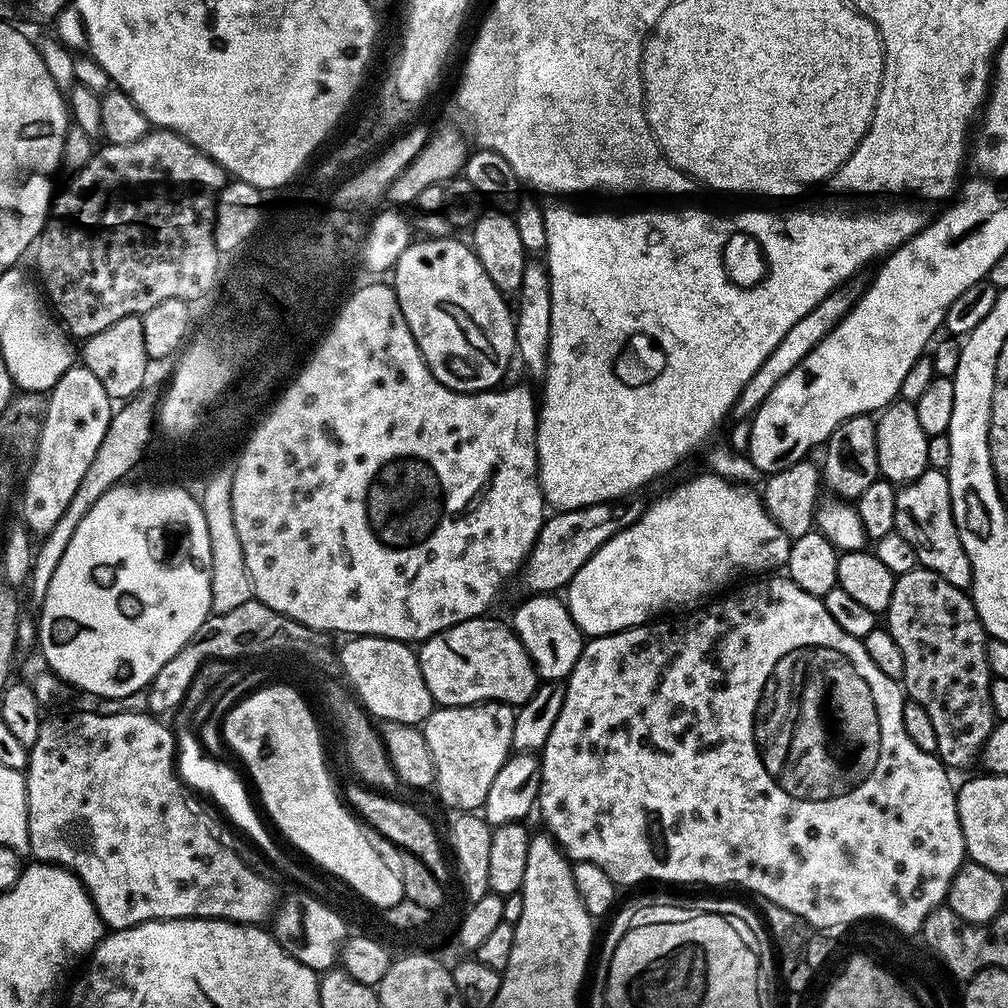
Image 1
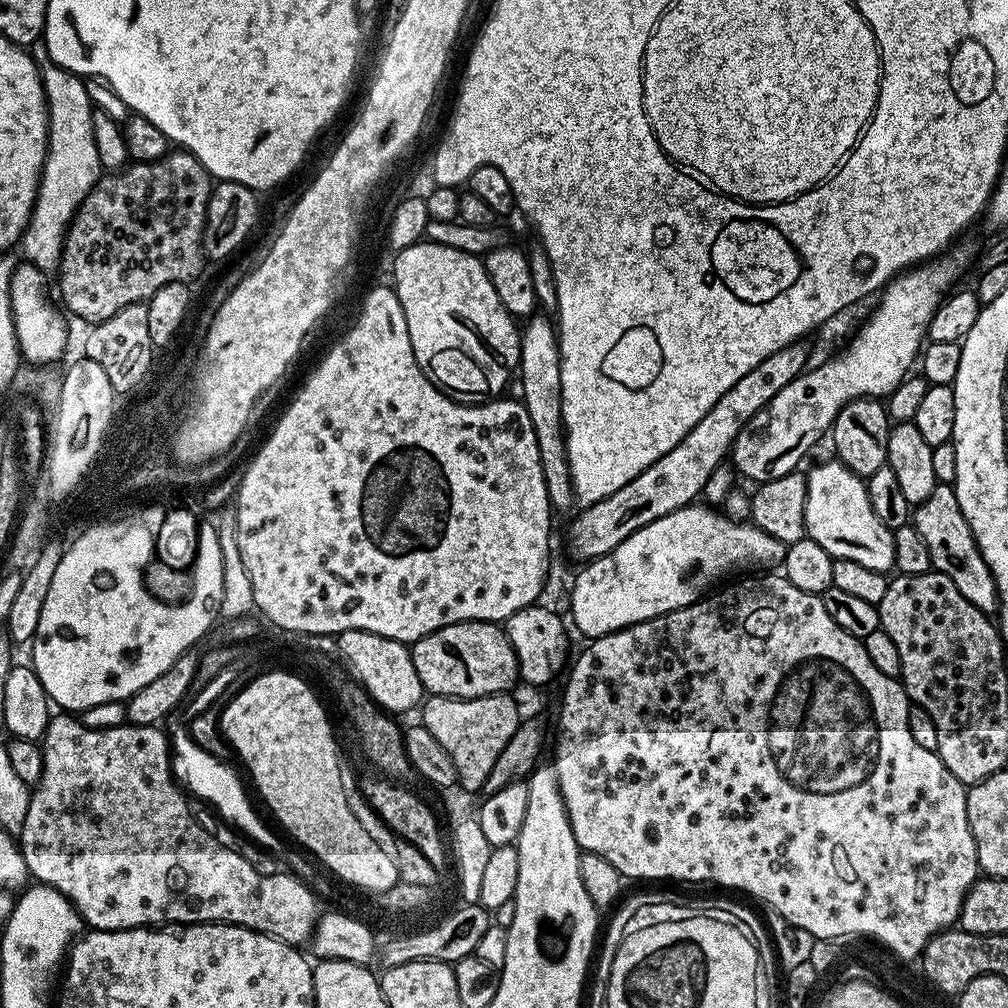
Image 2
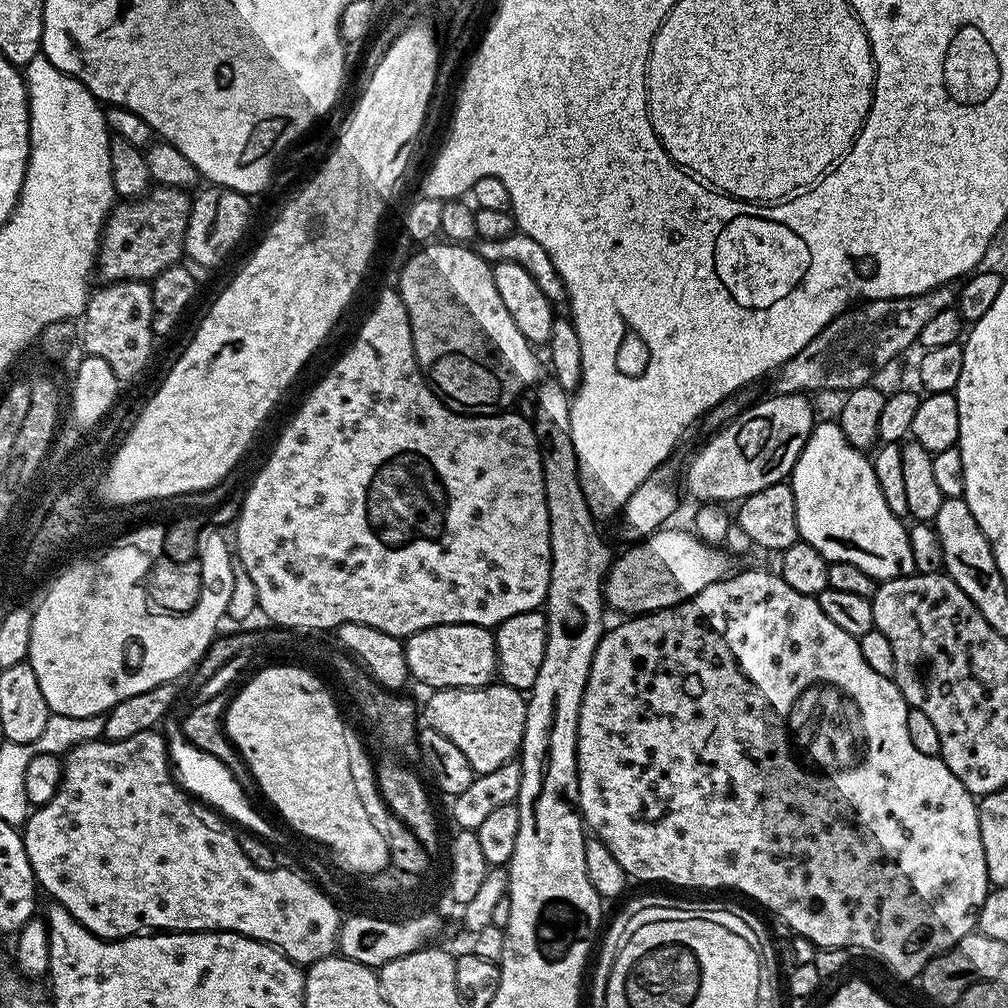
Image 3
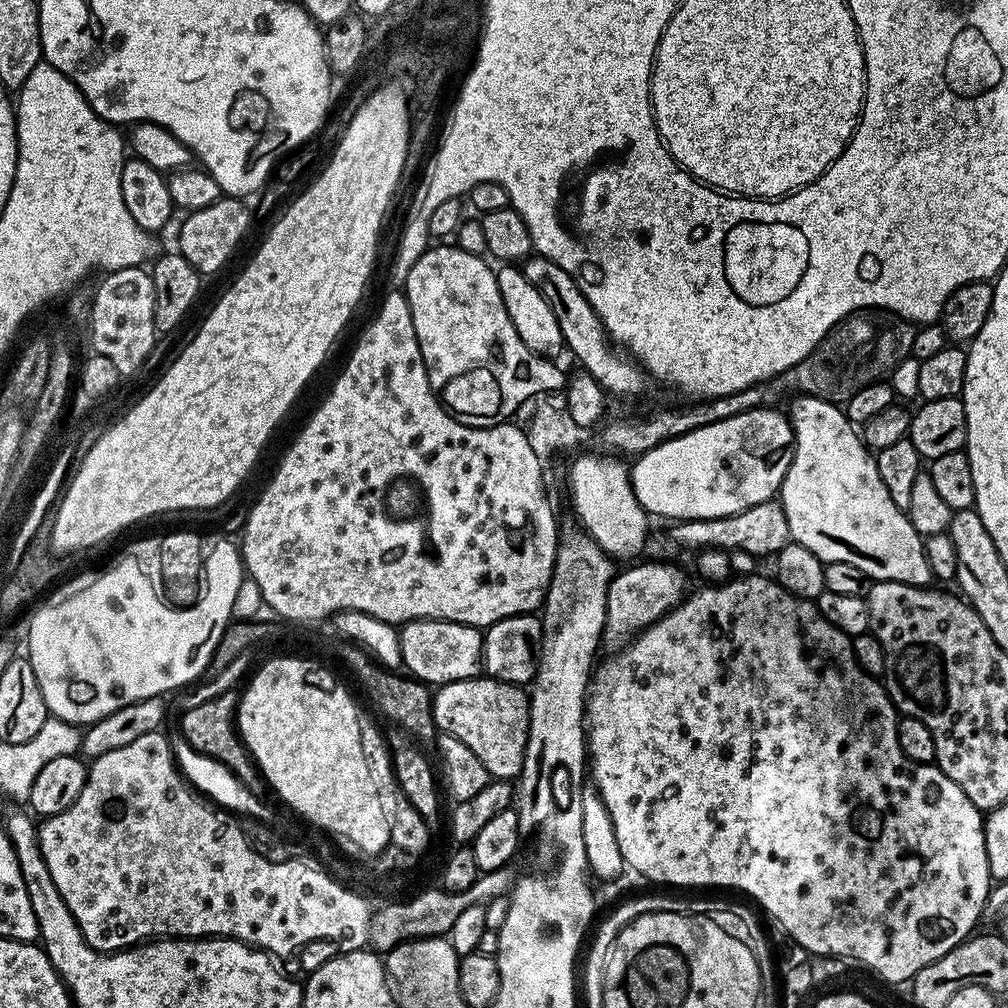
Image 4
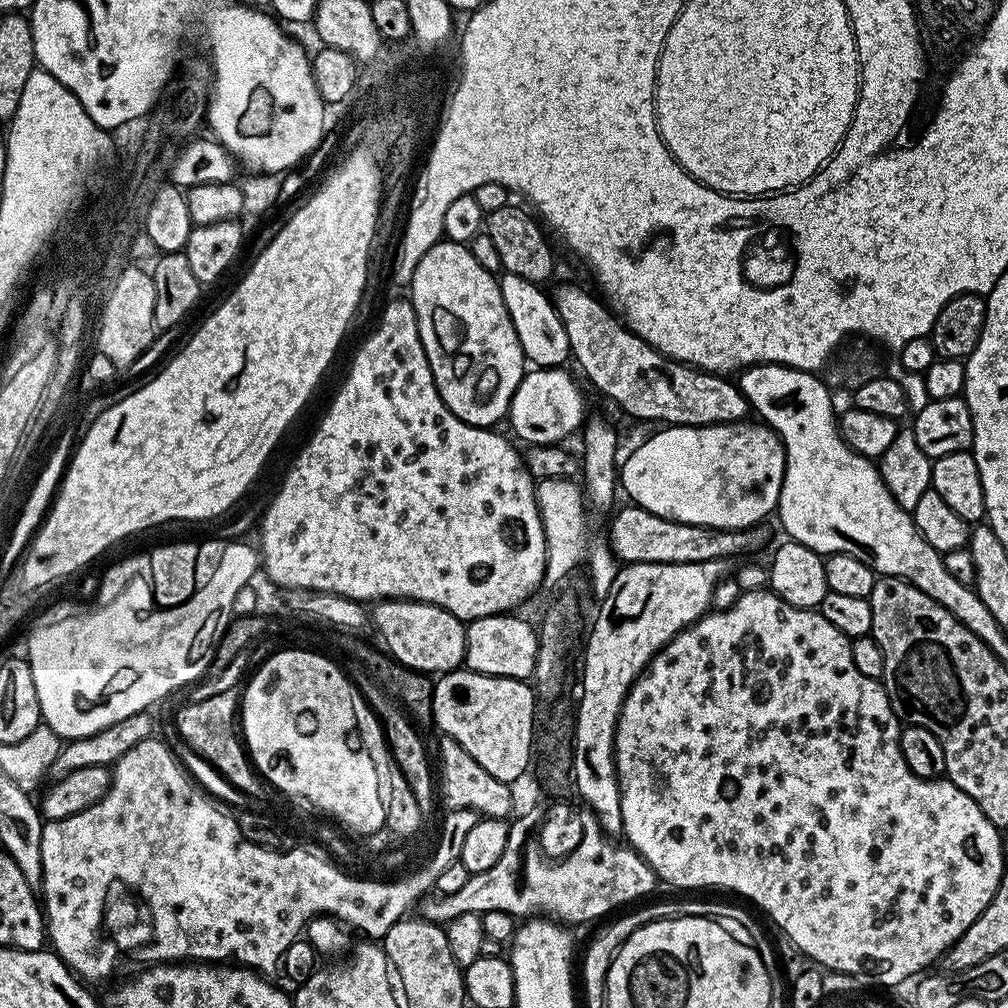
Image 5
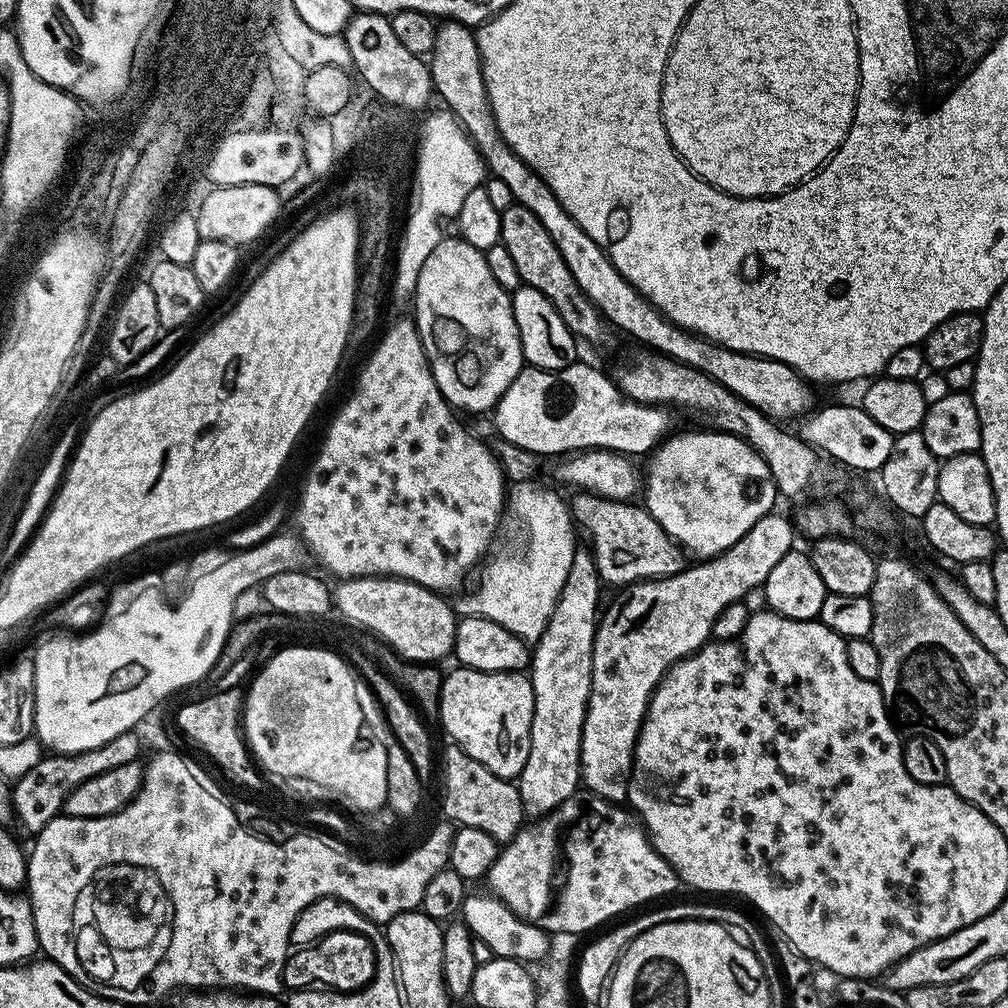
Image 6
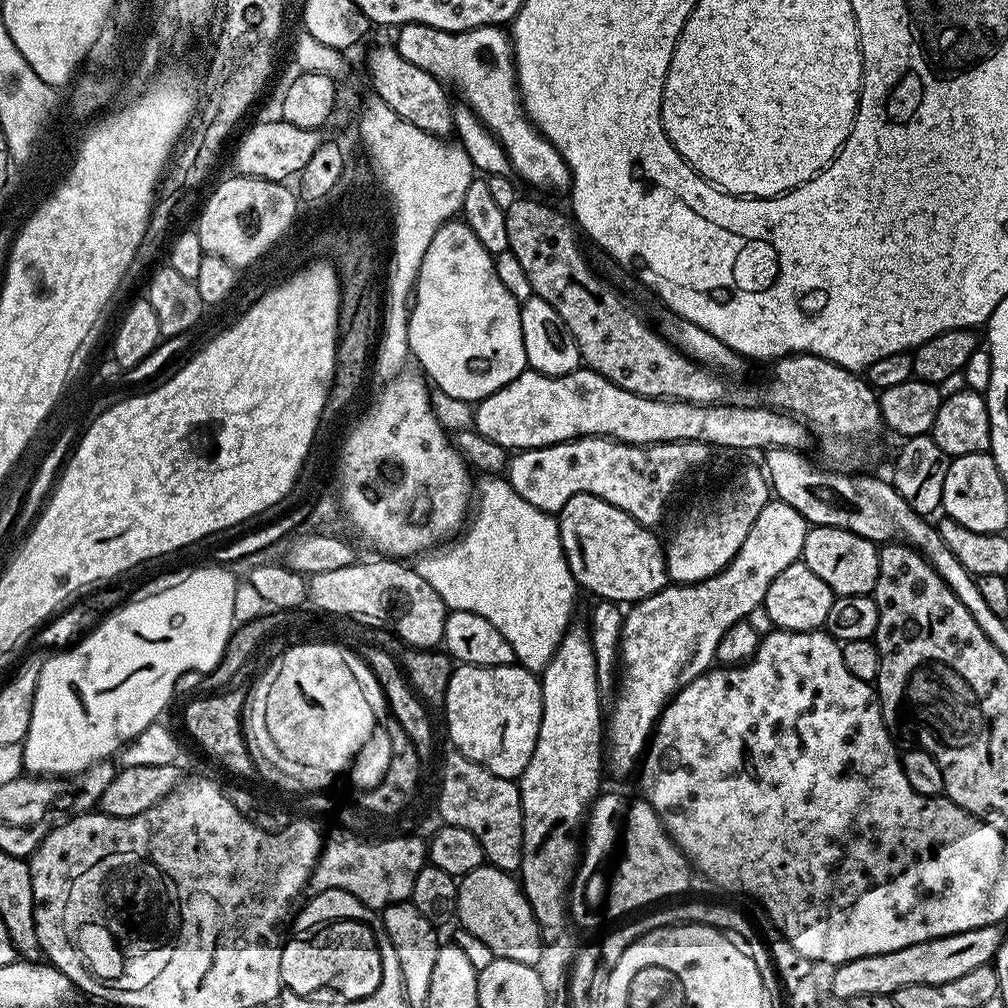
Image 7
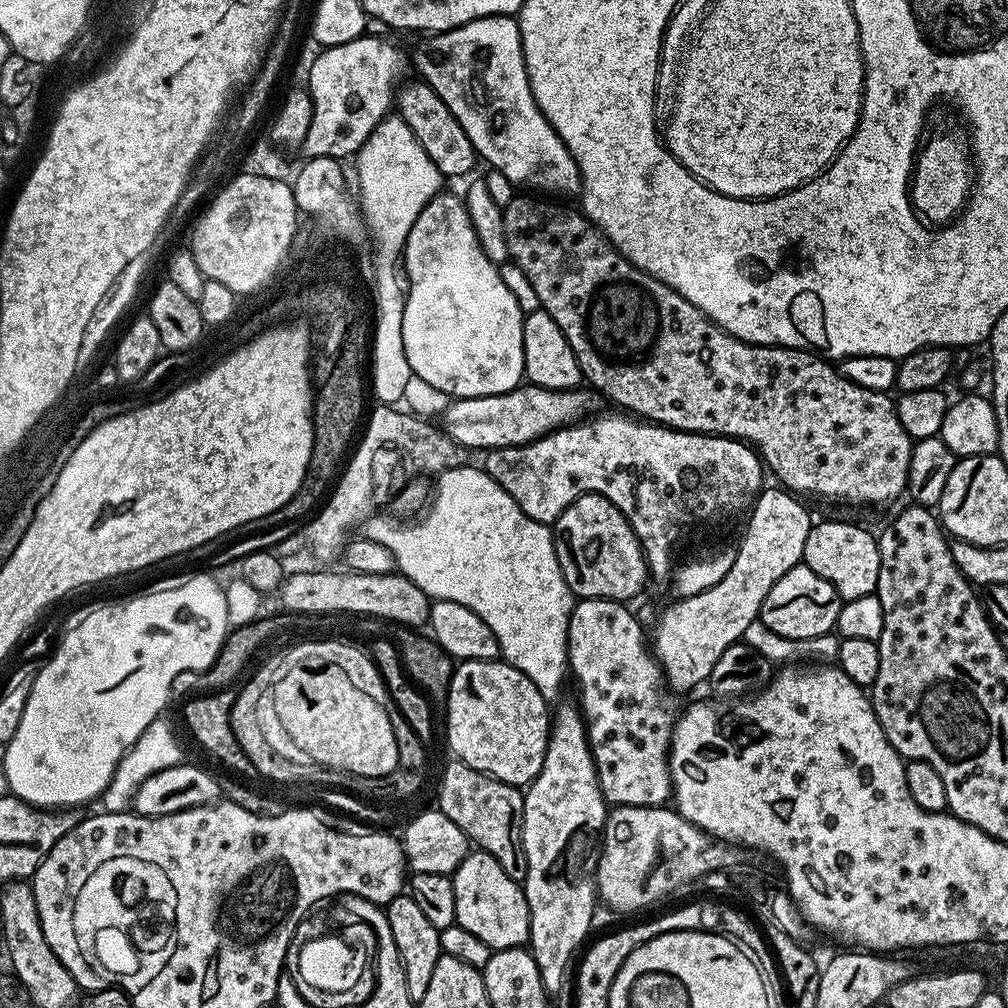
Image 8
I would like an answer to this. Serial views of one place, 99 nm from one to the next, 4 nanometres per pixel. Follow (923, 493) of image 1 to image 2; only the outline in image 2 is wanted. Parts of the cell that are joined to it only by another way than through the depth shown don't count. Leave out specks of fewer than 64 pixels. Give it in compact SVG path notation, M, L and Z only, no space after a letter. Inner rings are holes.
M937 484L930 490L930 498L926 502L915 505L911 513L910 522L926 542L926 550L930 550L930 562L935 571L946 574L962 595L978 610L989 614L995 613L998 608L996 599L996 579L990 574L990 566L982 558L976 545L974 534L970 530L970 522L962 514L962 506L958 506L956 489L950 484Z

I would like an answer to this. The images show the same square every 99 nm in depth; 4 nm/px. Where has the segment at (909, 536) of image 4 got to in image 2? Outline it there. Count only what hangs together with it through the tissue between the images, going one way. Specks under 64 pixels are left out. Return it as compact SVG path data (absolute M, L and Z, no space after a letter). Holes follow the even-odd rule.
M835 458L807 469L806 526L807 539L818 542L822 550L838 560L858 562L875 572L887 573L894 565L893 529L886 527L870 506L867 483Z

